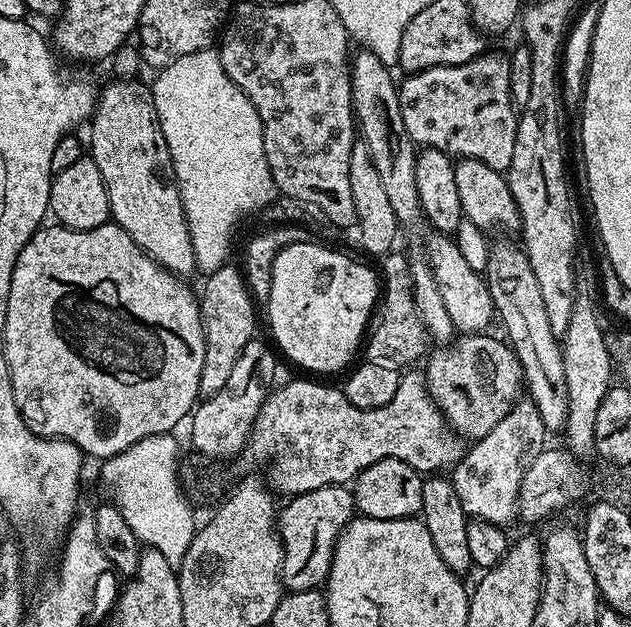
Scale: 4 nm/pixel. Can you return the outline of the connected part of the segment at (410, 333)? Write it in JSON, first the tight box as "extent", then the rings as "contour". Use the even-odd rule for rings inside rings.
{"extent":[364,251,428,371],"contour":[[[391,251],[381,258],[380,304],[364,341],[364,353],[366,349],[365,360],[369,364],[402,371],[413,366],[410,365],[413,361],[423,360],[427,352],[428,334],[414,303],[414,281],[410,278],[410,261],[404,254],[398,252]]]}

